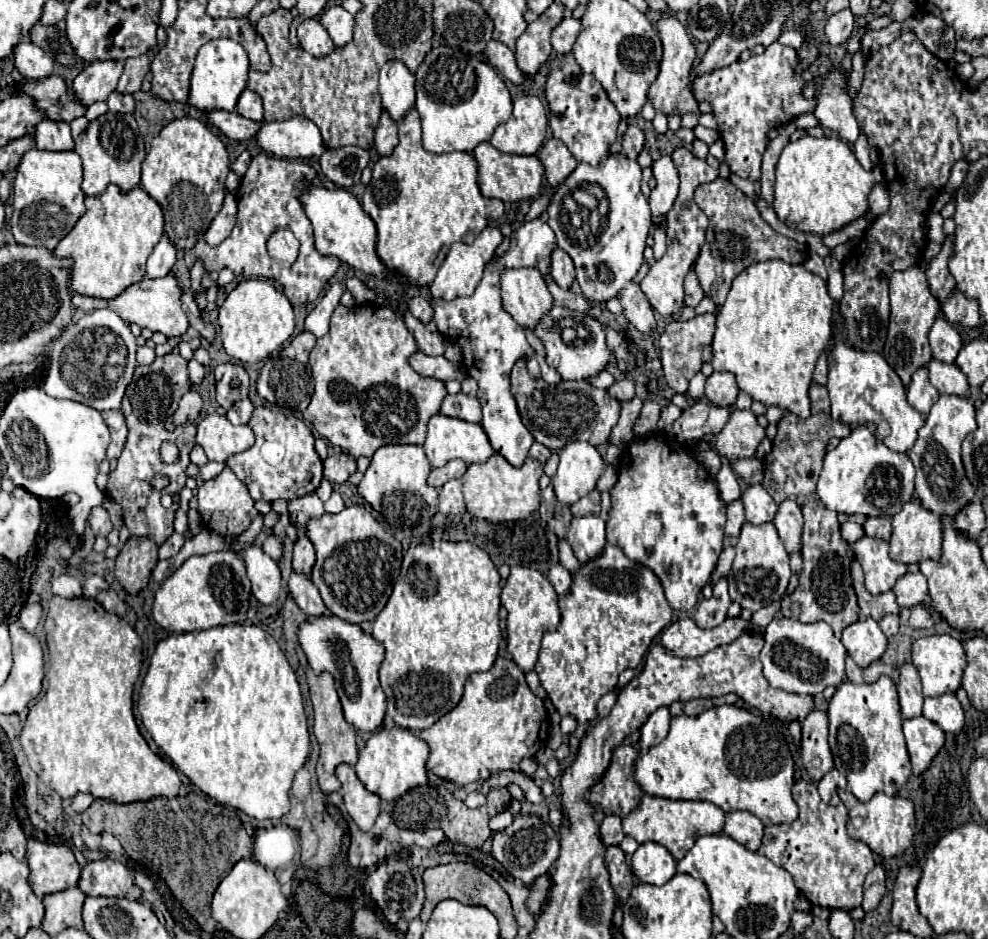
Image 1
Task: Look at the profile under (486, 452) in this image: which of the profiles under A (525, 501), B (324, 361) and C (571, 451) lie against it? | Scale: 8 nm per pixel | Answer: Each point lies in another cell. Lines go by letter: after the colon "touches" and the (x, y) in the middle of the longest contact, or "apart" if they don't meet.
A: touches (483, 461)
B: touches (427, 427)
C: apart

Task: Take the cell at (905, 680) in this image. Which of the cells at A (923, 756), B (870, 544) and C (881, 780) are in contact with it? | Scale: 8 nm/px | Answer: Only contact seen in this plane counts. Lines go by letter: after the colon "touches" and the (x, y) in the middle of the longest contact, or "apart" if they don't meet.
A: touches (913, 717)
B: apart
C: touches (899, 702)

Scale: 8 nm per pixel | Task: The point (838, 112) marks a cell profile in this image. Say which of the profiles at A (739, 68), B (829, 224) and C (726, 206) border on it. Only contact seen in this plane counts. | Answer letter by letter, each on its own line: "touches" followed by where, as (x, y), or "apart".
A: touches (816, 94)
B: touches (841, 138)
C: apart

